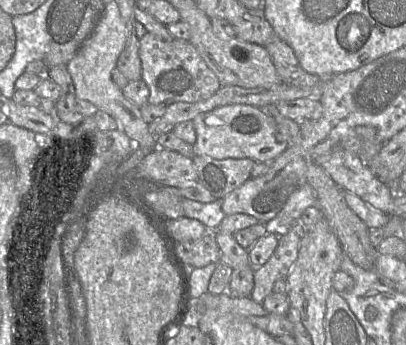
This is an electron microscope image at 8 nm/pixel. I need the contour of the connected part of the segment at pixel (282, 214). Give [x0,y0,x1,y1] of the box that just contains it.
[265,183,317,236]

